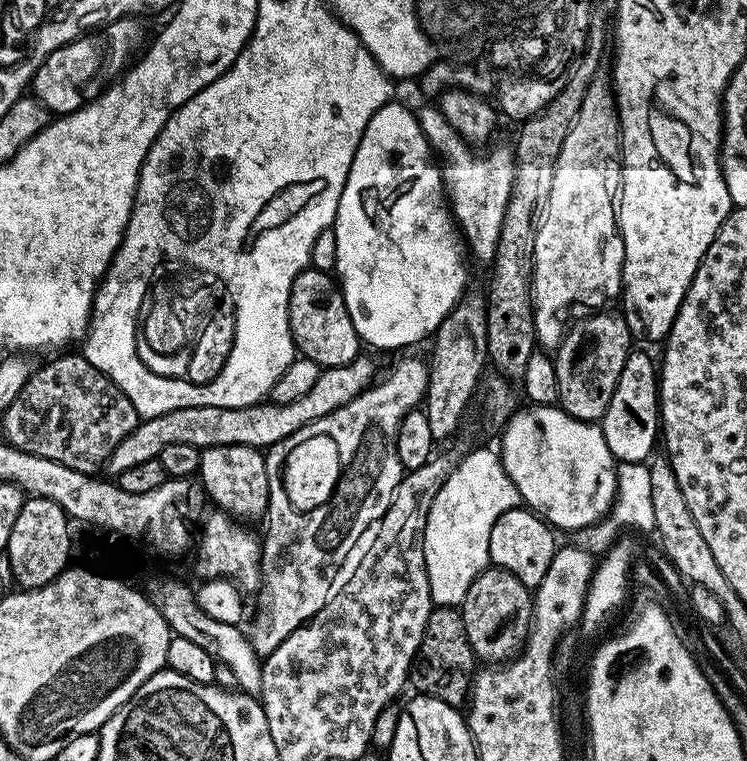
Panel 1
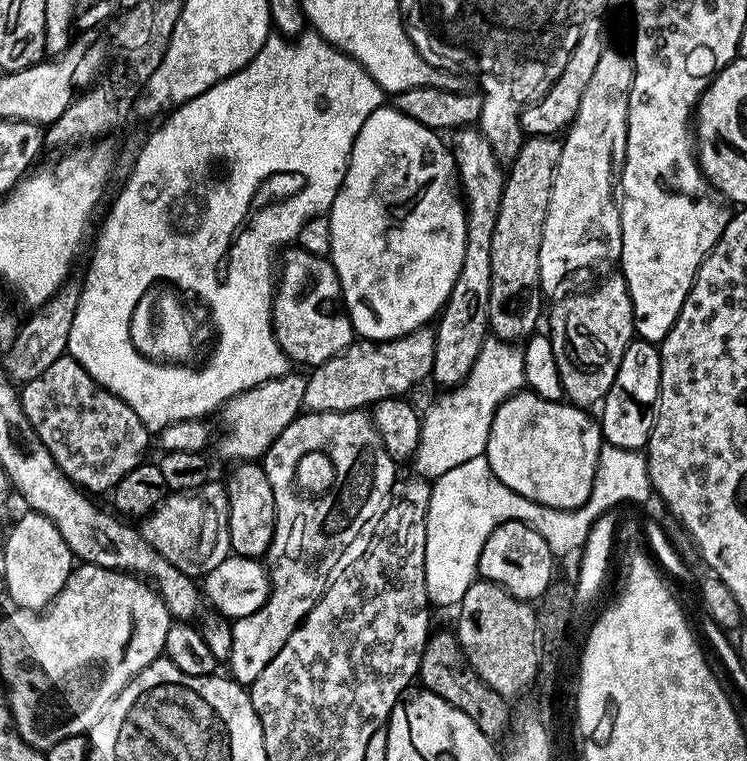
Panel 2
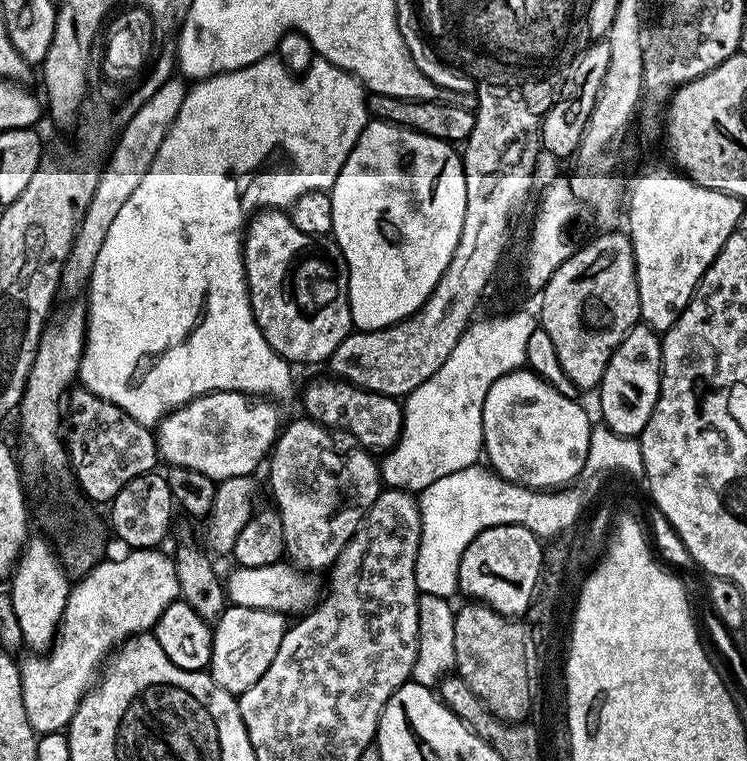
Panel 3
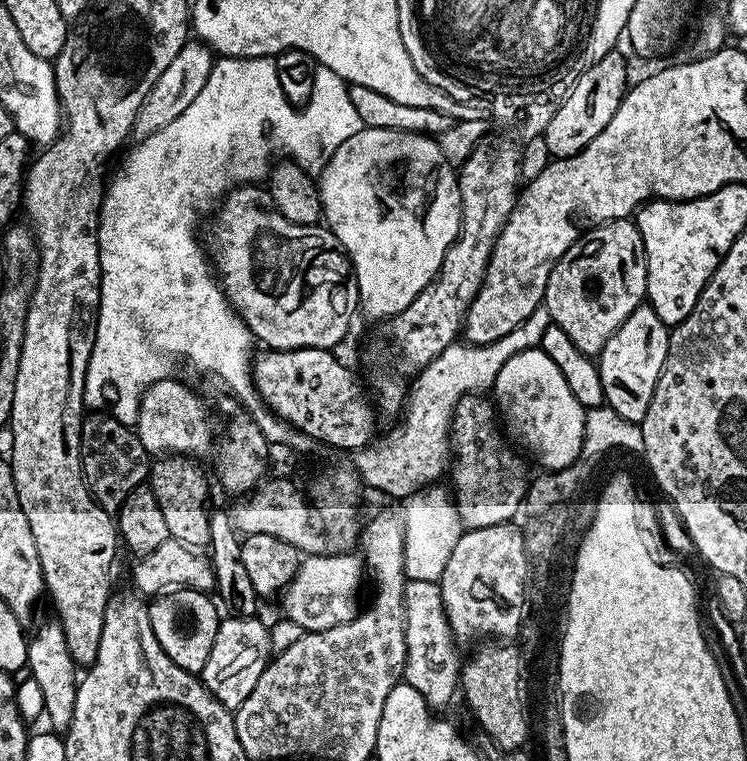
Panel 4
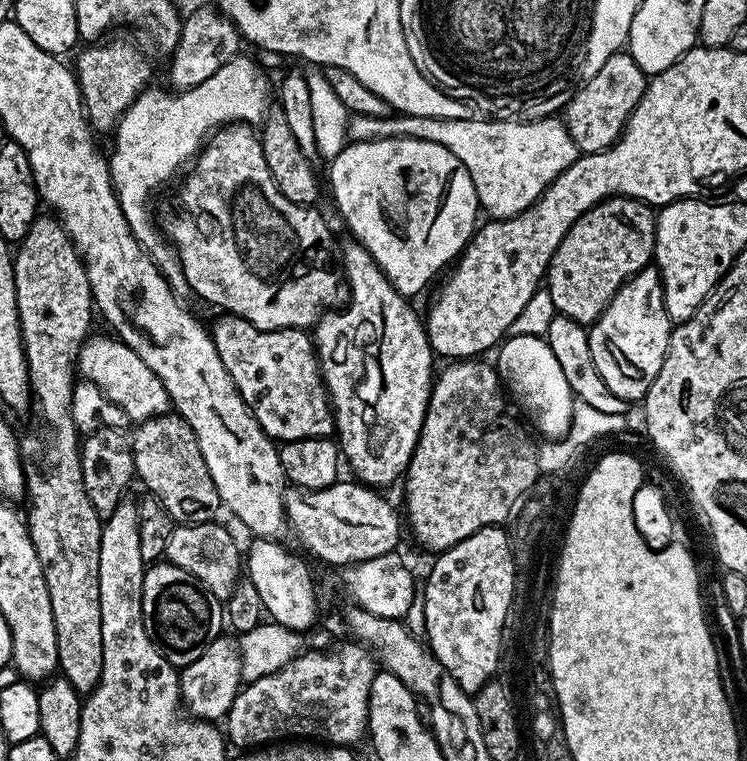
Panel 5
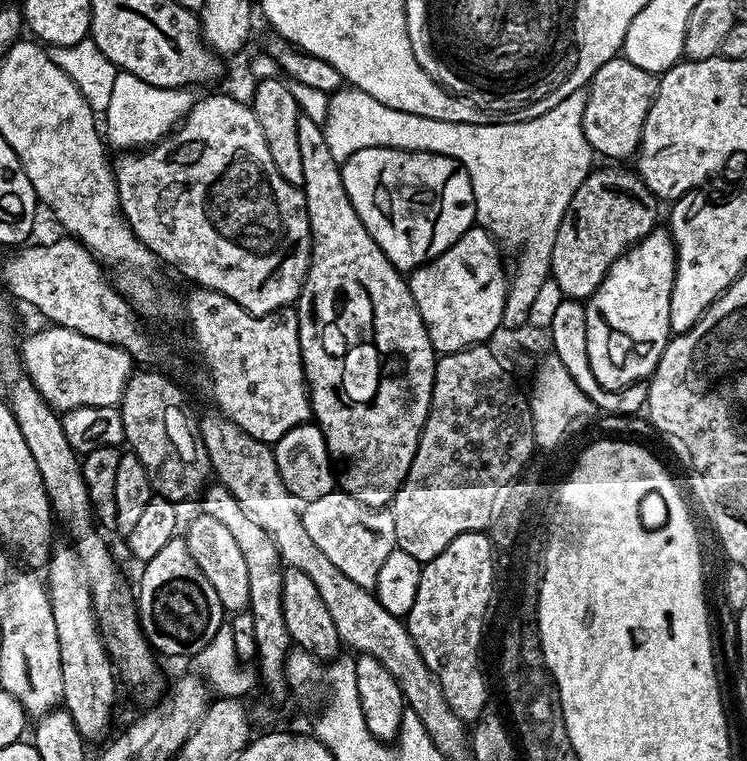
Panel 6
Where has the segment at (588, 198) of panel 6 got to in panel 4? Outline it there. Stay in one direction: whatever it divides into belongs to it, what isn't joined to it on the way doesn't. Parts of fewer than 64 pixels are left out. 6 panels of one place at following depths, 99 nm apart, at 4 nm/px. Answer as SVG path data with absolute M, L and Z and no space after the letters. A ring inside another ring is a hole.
M635 219L607 220L597 228L590 228L580 239L575 240L556 260L556 265L550 270L550 278L546 282L543 306L549 311L551 323L556 324L570 338L573 346L581 354L589 358L599 357L606 342L634 314L634 310L645 303L648 291L648 255L644 252L644 243L640 228Z

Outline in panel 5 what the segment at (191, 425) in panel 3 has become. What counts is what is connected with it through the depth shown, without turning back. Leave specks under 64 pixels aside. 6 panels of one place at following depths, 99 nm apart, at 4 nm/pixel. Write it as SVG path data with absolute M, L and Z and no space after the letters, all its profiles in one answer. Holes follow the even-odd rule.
M111 335L95 336L85 340L80 348L79 375L98 386L109 402L117 404L128 415L129 421L143 422L165 415L169 411L170 401L166 386L158 374L154 374L154 370L150 370L150 366L146 366L146 362L142 362L142 358L138 358L138 354L134 354L134 350L130 350L123 340Z

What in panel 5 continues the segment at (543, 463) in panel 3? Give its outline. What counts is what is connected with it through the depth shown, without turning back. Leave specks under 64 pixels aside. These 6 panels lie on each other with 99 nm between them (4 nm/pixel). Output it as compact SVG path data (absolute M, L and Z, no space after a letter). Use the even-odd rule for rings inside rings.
M509 335L499 345L496 354L496 373L500 375L511 399L520 403L519 411L536 423L535 431L540 431L544 435L542 437L549 441L567 437L572 428L574 397L570 382L566 382L566 374L562 374L562 366L558 363L558 358L554 358L554 350L550 350L547 339L544 336Z

